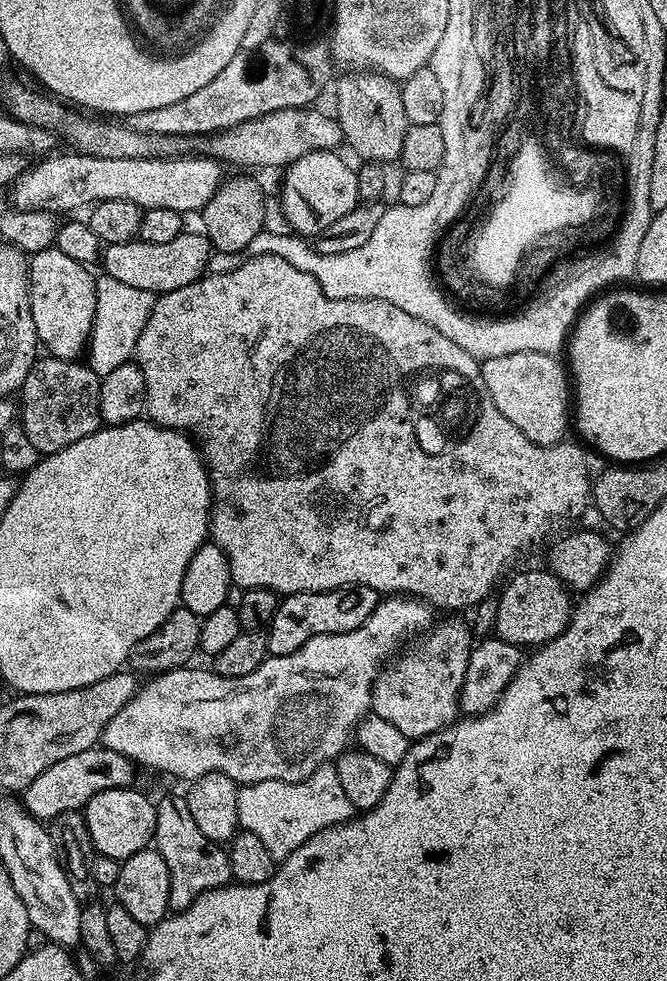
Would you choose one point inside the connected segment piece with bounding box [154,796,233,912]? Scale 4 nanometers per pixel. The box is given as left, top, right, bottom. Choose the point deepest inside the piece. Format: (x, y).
(197, 865)

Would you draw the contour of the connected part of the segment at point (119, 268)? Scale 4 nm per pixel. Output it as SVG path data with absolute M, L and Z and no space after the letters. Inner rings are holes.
M200 230L182 231L178 238L165 243L146 242L137 238L125 244L107 245L102 252L102 272L126 286L163 294L170 290L182 290L182 286L190 286L190 282L205 275L208 272L208 259L212 257L213 251L213 245Z

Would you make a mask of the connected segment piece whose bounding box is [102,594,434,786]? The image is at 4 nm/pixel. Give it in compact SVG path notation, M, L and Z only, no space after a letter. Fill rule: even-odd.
M388 594L381 599L374 610L374 614L370 614L370 618L366 618L366 622L362 626L342 634L322 634L310 638L298 650L294 650L294 654L289 656L269 656L262 662L262 666L258 666L258 670L254 670L254 674L246 674L242 678L226 678L207 667L204 667L205 669L192 668L193 666L161 672L149 679L152 681L145 688L143 685L134 694L134 698L130 698L130 702L126 702L126 706L122 706L122 710L118 710L118 714L114 714L114 718L110 718L110 722L106 722L106 730L102 737L103 747L114 750L114 754L122 754L137 766L145 764L148 768L157 768L158 771L165 772L168 776L177 776L178 779L185 780L185 782L202 778L203 775L211 772L221 772L239 786L253 784L254 782L266 782L267 780L302 782L306 778L310 778L310 774L314 774L314 770L318 770L318 766L332 764L343 752L349 751L356 728L361 720L369 715L372 706L372 687L377 676L380 675L385 665L397 655L398 649L401 647L399 644L403 640L409 639L408 641L411 641L413 639L411 636L415 632L421 631L420 633L423 633L433 627L434 619L432 620L432 615L434 615L433 609L419 598L403 594Z

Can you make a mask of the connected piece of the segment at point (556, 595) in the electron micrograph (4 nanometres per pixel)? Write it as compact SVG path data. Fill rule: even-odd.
M540 568L518 573L512 581L509 579L499 589L494 621L494 632L499 639L517 646L539 646L558 638L558 634L562 634L562 630L566 630L566 626L571 624L573 593L555 574Z

